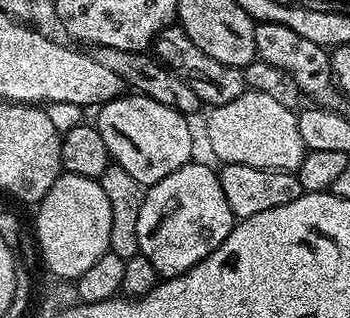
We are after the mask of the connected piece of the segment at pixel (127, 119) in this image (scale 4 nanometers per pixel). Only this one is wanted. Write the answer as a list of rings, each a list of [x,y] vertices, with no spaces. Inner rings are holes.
[[[133,91],[100,106],[96,113],[95,124],[99,135],[103,135],[103,143],[107,143],[110,158],[116,165],[123,167],[123,171],[127,171],[127,175],[134,177],[141,186],[154,185],[159,179],[171,175],[171,171],[190,164],[192,157],[189,156],[193,153],[193,133],[189,130],[190,118],[178,109],[172,109],[163,103],[155,103],[155,99],[143,97]]]

